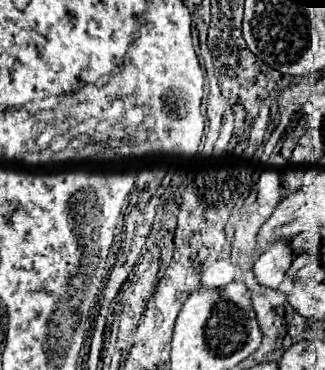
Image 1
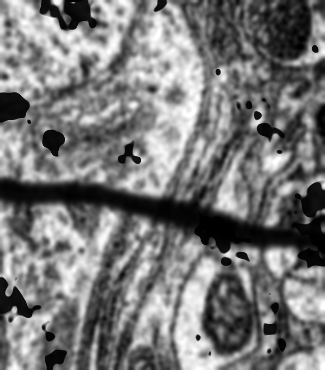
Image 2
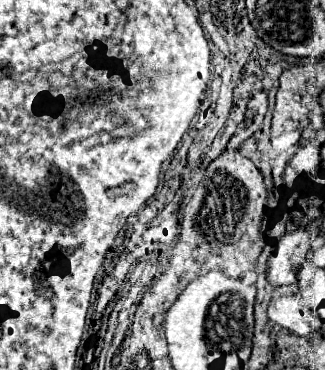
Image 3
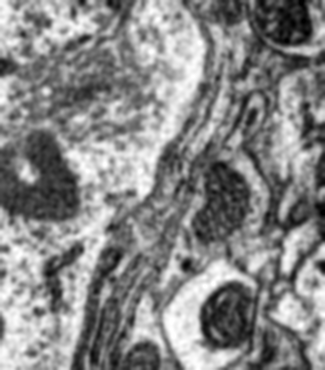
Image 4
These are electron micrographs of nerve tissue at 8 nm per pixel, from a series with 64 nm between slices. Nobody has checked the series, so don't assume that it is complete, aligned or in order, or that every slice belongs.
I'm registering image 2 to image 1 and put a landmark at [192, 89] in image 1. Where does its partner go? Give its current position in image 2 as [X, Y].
[191, 79]

